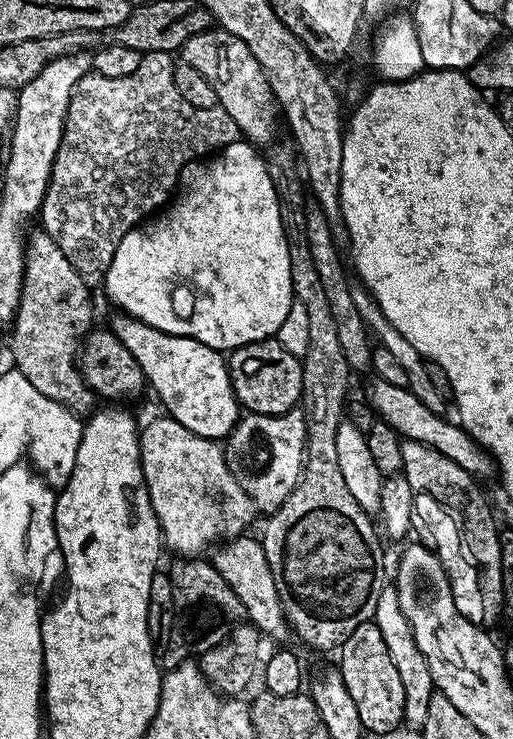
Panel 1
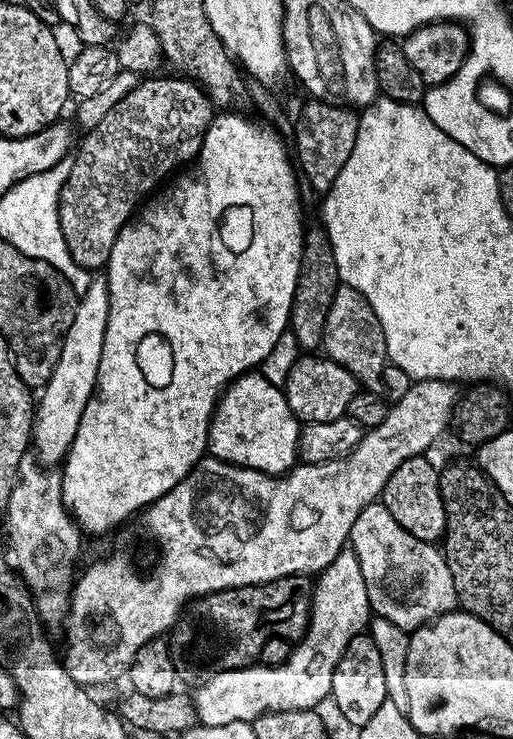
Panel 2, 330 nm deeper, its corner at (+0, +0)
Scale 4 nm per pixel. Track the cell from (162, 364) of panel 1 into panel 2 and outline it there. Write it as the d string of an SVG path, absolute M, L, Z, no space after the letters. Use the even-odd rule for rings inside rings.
M259 371L245 372L237 376L223 392L216 402L216 409L212 411L212 421L208 427L208 452L231 464L243 468L253 468L271 476L282 476L292 471L298 460L300 451L300 429L302 425L284 397L284 389L279 384L266 382L266 378Z

